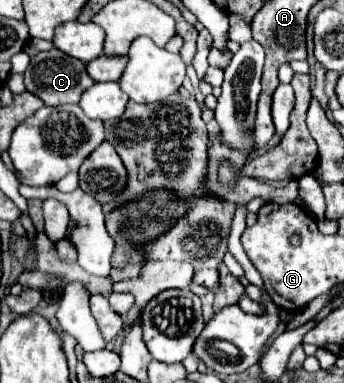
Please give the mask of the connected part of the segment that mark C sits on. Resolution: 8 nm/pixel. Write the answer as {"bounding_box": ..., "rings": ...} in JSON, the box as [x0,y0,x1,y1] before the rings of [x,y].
{"bounding_box":[25,48,95,106],"rings":[[[53,48],[49,52],[39,52],[31,58],[29,68],[25,70],[25,86],[29,92],[39,96],[47,106],[59,106],[59,104],[77,104],[81,94],[91,88],[95,82],[89,78],[85,64],[77,58],[71,58],[63,54],[61,50]]]}

